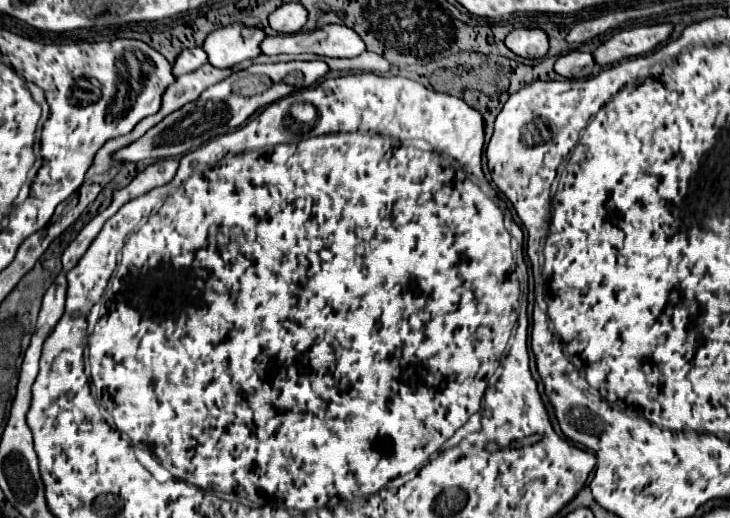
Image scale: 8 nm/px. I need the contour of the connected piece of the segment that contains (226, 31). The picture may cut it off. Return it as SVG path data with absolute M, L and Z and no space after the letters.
M228 25L212 31L202 49L208 53L208 63L212 67L224 69L246 59L254 59L260 55L260 41L264 39L264 31L246 25Z

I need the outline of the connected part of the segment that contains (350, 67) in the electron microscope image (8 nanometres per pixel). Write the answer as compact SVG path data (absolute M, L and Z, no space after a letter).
M364 51L362 55L354 59L328 59L324 57L324 63L330 67L330 71L368 71L368 73L386 73L390 67L382 61L382 57Z

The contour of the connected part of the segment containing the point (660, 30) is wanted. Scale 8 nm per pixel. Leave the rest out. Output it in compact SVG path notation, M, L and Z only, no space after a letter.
M668 23L624 29L612 35L596 51L592 51L592 57L596 65L612 65L628 57L650 53L654 47L664 43L670 37L670 33L672 33L672 25Z

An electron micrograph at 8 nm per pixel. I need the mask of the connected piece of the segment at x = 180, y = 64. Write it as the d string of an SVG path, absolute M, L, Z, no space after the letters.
M194 47L194 49L184 49L176 61L172 63L172 75L174 77L180 77L184 73L192 73L196 71L198 67L202 67L206 63L206 53L200 49L200 47Z

